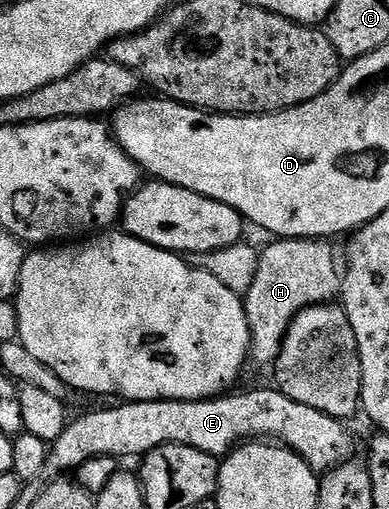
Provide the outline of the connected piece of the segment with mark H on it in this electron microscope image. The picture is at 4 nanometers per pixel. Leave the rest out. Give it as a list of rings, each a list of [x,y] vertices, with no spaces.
[[[278,238],[266,251],[260,252],[259,265],[255,269],[255,281],[251,281],[251,289],[247,289],[247,293],[243,296],[249,322],[249,354],[254,360],[262,359],[265,365],[274,363],[278,352],[281,351],[285,330],[288,329],[293,318],[304,307],[310,307],[316,303],[328,303],[338,294],[343,275],[339,267],[337,271],[337,255],[329,243],[332,242],[325,239]]]

